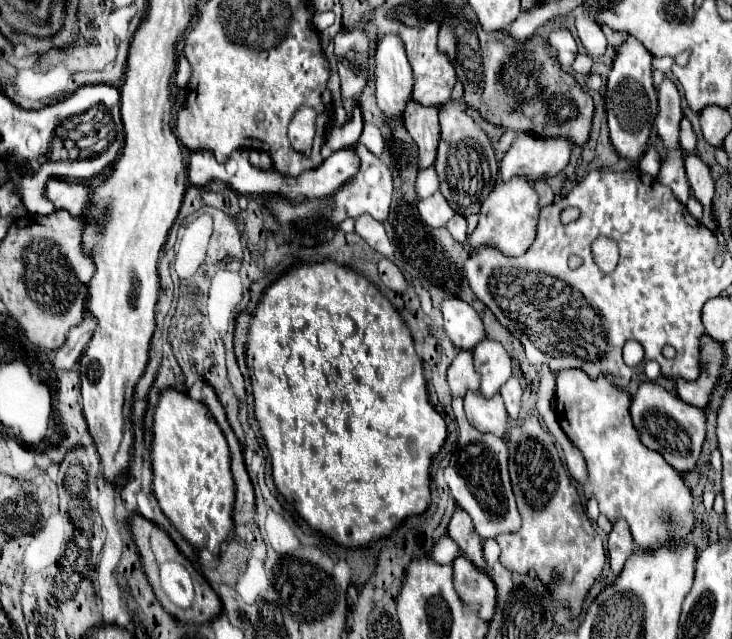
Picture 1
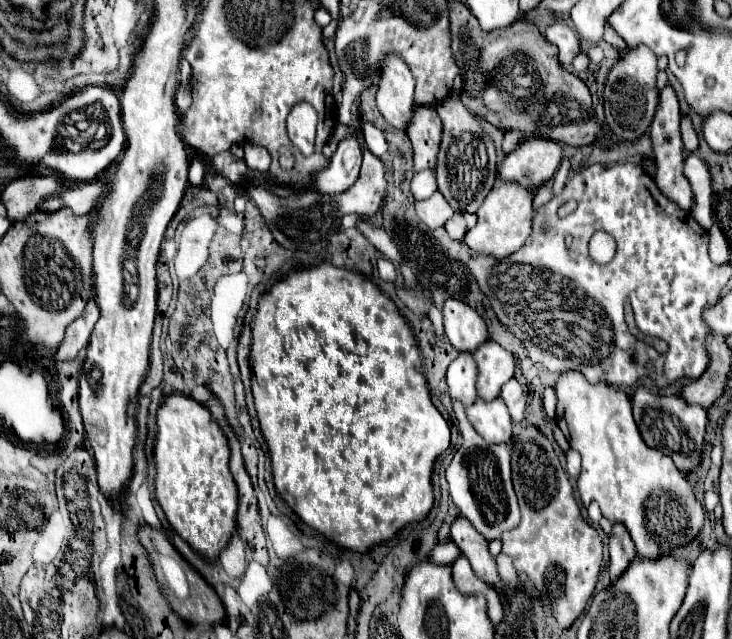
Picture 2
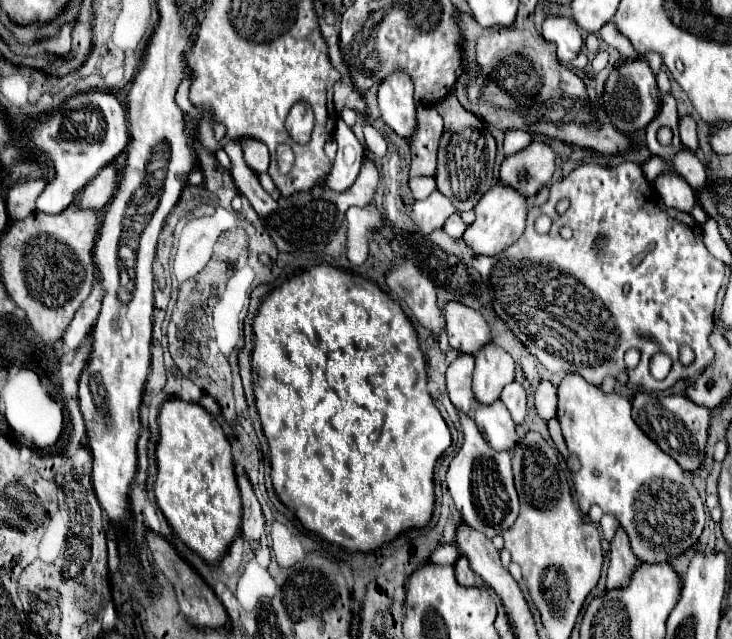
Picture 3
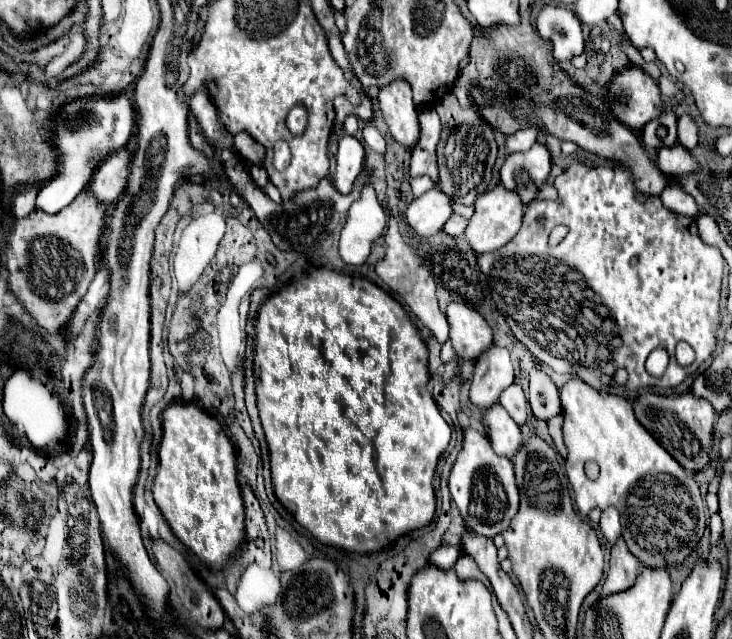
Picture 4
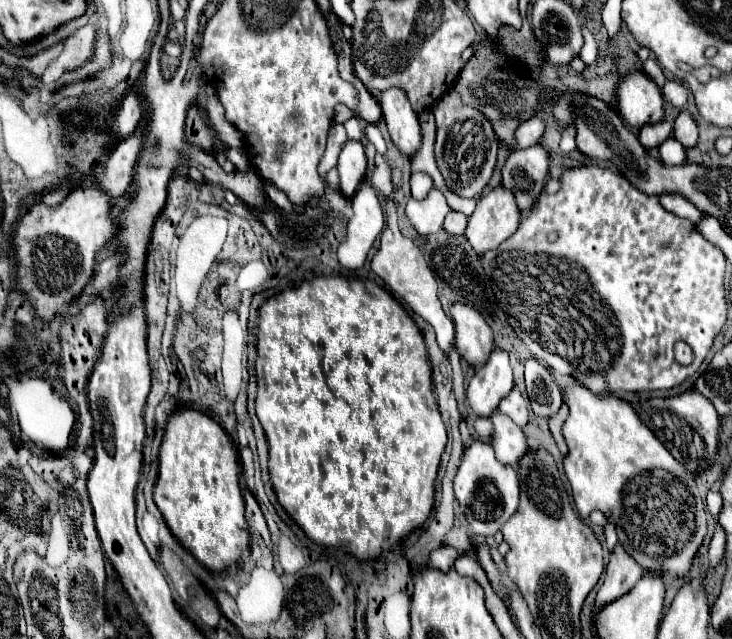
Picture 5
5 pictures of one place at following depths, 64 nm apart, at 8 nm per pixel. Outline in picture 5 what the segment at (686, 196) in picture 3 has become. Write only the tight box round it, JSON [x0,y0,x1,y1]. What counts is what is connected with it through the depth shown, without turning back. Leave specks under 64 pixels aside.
[660,194,704,224]

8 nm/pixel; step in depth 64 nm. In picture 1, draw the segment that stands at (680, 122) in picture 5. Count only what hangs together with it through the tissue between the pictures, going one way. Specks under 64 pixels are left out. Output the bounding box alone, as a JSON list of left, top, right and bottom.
[680,118,696,152]

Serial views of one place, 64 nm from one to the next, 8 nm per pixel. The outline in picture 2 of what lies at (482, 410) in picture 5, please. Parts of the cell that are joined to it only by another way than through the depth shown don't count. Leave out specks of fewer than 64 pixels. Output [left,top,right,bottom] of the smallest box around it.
[474,340,514,402]

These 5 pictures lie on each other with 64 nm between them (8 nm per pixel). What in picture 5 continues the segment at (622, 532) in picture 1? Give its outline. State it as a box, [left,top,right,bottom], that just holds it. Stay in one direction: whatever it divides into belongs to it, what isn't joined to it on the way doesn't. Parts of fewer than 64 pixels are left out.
[592,544,644,620]

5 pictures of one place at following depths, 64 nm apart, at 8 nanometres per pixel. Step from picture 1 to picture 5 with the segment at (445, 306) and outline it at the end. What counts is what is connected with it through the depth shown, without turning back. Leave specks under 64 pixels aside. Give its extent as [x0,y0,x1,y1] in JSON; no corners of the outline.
[450,304,494,368]

